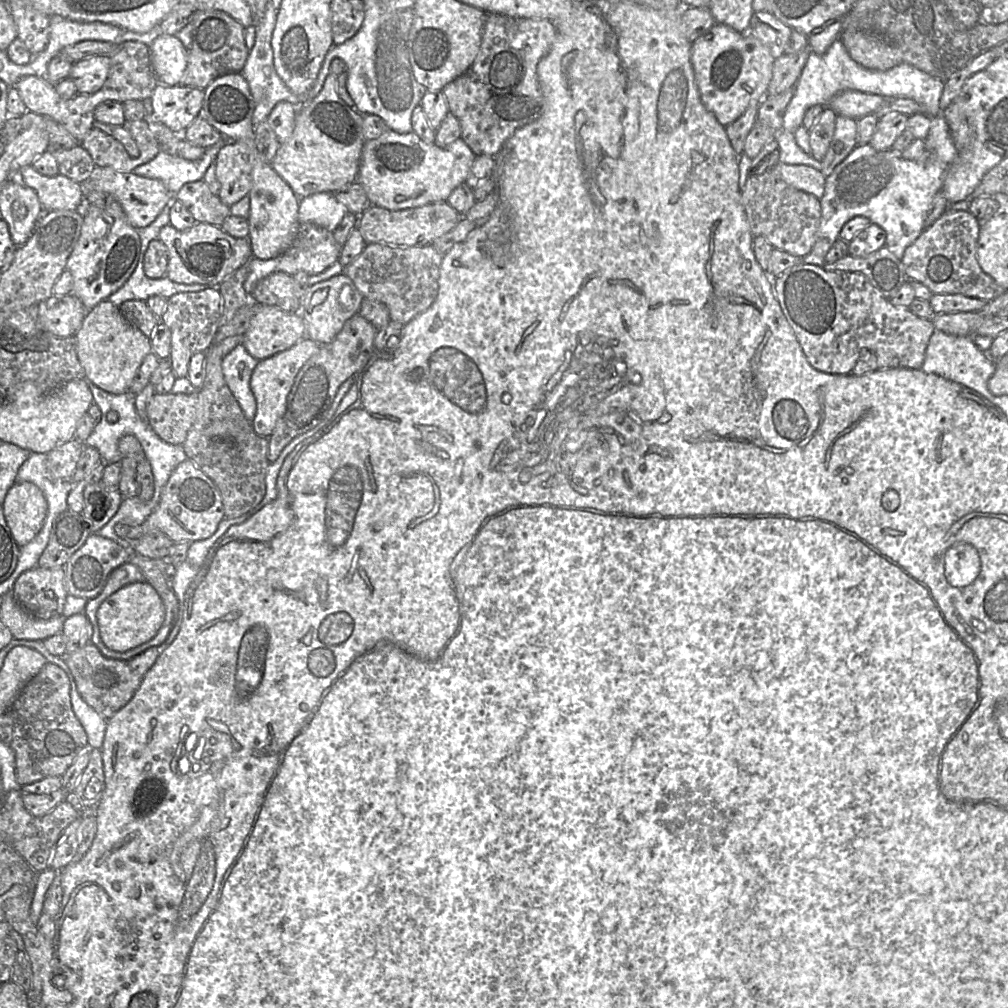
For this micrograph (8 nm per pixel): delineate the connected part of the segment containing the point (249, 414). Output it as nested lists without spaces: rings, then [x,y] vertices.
[[[243,344],[237,345],[222,358],[224,379],[247,420],[252,422],[257,404],[250,388],[252,372],[259,361],[252,357]]]

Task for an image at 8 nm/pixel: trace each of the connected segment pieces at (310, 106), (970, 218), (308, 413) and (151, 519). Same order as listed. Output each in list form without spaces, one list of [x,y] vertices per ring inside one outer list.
[[[330,72],[320,93],[297,108],[293,132],[279,145],[271,167],[299,197],[308,197],[320,192],[336,193],[357,180],[362,148],[366,141],[362,131],[362,121],[363,115],[340,98],[337,75]]]
[[[948,209],[909,245],[901,262],[908,280],[928,287],[933,294],[961,294],[991,301],[1007,290],[986,274],[977,260],[980,221],[968,210]]]
[[[357,313],[345,322],[331,342],[320,344],[318,351],[302,366],[287,396],[286,410],[268,437],[267,459],[270,463],[278,458],[284,447],[295,437],[314,429],[326,419],[326,414],[342,384],[369,361],[374,352],[376,332],[376,328]]]
[[[191,459],[181,462],[163,487],[159,503],[152,514],[140,526],[129,527],[120,522],[116,534],[124,539],[139,540],[152,530],[160,530],[174,543],[194,542],[212,536],[224,519],[221,494],[213,481]]]

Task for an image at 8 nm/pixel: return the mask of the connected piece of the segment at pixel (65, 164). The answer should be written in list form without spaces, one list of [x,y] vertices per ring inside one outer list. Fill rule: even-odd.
[[[81,145],[70,150],[50,151],[59,167],[59,173],[80,184],[97,167],[88,151]]]

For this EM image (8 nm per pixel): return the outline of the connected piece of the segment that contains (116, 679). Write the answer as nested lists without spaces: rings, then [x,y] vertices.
[[[91,642],[73,654],[56,657],[65,659],[81,697],[106,720],[132,699],[142,682],[142,677],[131,670],[128,661],[105,657]]]

